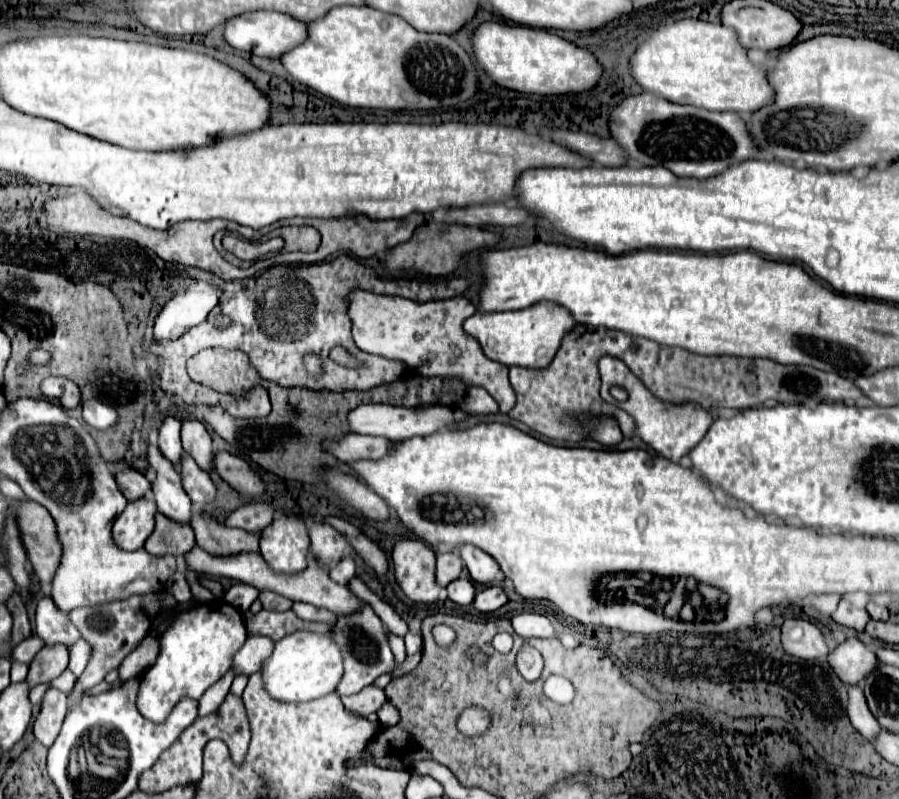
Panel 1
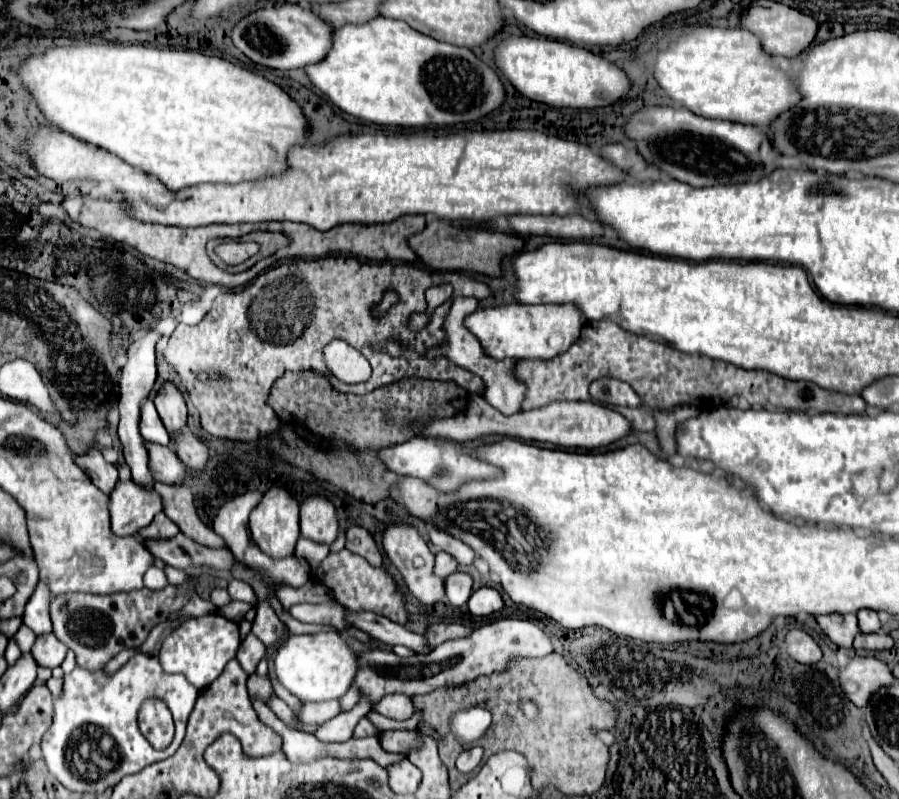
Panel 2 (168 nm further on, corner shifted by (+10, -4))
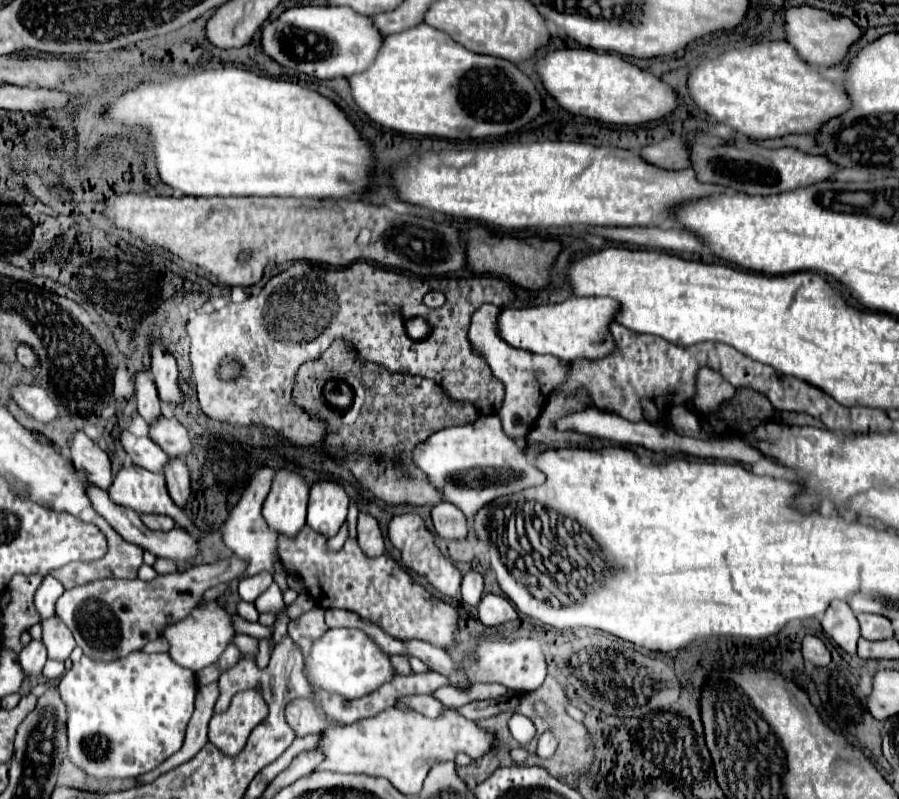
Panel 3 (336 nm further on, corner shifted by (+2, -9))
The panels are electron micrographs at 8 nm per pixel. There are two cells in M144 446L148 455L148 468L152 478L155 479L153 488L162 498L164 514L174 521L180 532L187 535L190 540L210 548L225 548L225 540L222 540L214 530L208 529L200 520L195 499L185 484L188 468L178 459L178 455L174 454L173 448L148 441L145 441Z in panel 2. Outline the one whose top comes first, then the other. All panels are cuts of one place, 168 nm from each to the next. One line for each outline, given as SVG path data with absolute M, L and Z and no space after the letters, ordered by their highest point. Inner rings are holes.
M145 441L144 446L148 455L148 468L155 481L167 485L185 484L188 468L174 454L173 448L148 441Z
M155 481L153 488L160 494L163 512L176 523L190 540L210 548L225 548L225 540L200 520L195 499L187 484L167 485Z

